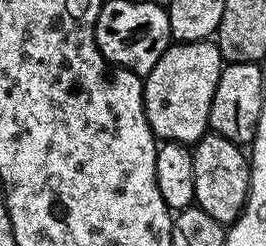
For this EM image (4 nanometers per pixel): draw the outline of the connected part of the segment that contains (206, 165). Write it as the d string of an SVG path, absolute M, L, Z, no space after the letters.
M207 133L199 143L193 144L192 150L196 177L194 203L204 209L208 217L216 217L216 221L223 225L236 222L250 192L250 160L247 152L239 144L213 133Z

